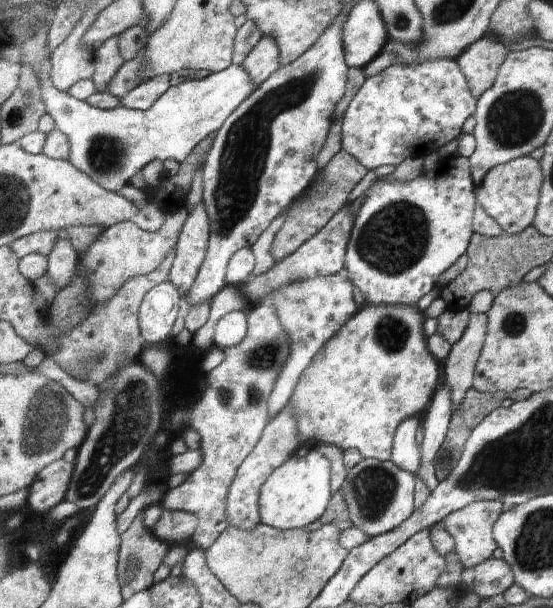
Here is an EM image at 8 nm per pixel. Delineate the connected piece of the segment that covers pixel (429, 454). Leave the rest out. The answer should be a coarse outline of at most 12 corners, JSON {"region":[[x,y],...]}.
{"region":[[443,384],[421,426],[421,464],[417,477],[429,492],[438,485],[435,456],[445,440],[453,402]]}

